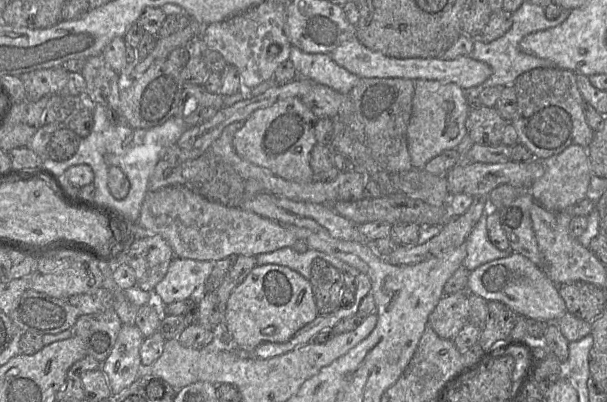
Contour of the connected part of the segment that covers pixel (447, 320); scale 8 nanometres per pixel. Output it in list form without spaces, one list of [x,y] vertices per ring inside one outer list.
[[[467,292],[444,295],[429,316],[429,325],[446,340],[453,340],[469,321]]]

